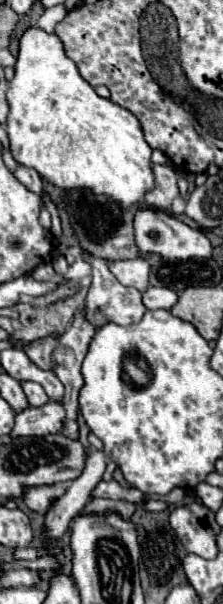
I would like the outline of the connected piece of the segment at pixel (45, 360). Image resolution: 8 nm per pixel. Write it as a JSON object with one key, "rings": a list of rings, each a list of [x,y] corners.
{"rings":[[[50,334],[50,336],[38,338],[38,340],[30,342],[30,344],[26,344],[22,350],[42,370],[54,370],[56,364],[52,362],[52,350],[58,346],[58,338],[60,338],[58,334]]]}

